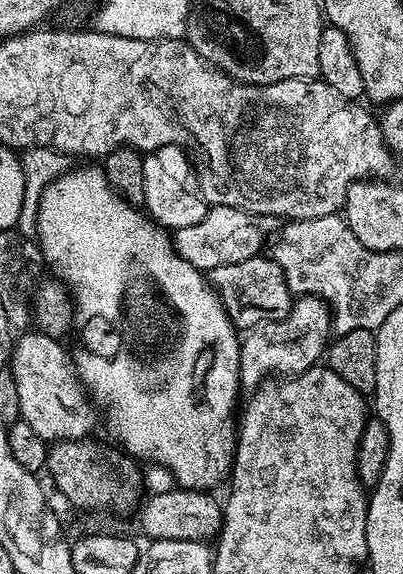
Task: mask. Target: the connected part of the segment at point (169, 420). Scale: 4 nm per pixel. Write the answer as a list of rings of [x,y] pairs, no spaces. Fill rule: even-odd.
[[[79,168],[76,172],[64,171],[55,177],[43,191],[39,199],[39,217],[37,218],[37,248],[41,260],[48,264],[55,273],[54,279],[69,289],[73,301],[73,337],[75,349],[70,349],[69,356],[73,361],[76,376],[80,384],[87,389],[88,396],[100,409],[107,408],[107,424],[115,435],[120,449],[136,461],[152,460],[155,466],[162,466],[169,473],[170,479],[176,480],[183,490],[215,490],[219,483],[228,479],[231,466],[235,462],[235,442],[237,439],[237,410],[235,399],[241,393],[239,380],[240,337],[237,329],[227,316],[219,299],[202,271],[194,268],[175,251],[172,237],[160,228],[150,216],[139,212],[138,207],[129,206],[118,192],[112,190],[107,182],[106,171],[99,168]]]

